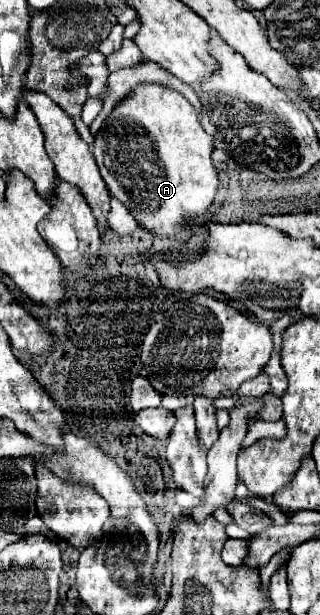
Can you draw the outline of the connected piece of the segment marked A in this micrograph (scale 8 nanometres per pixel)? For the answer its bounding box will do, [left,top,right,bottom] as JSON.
[92,84,218,242]

